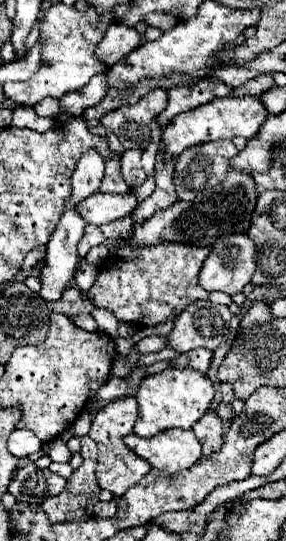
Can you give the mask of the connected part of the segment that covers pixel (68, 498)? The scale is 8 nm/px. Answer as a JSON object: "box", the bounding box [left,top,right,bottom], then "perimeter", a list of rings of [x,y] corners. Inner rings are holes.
{"box":[42,438,100,522],"perimeter":[[[82,438],[80,448],[84,462],[72,472],[72,476],[66,482],[66,488],[62,494],[54,498],[46,498],[42,504],[42,510],[46,512],[50,522],[72,522],[72,520],[86,520],[90,518],[90,508],[98,502],[100,486],[94,476],[96,460],[98,460],[98,448],[92,438]]]}

